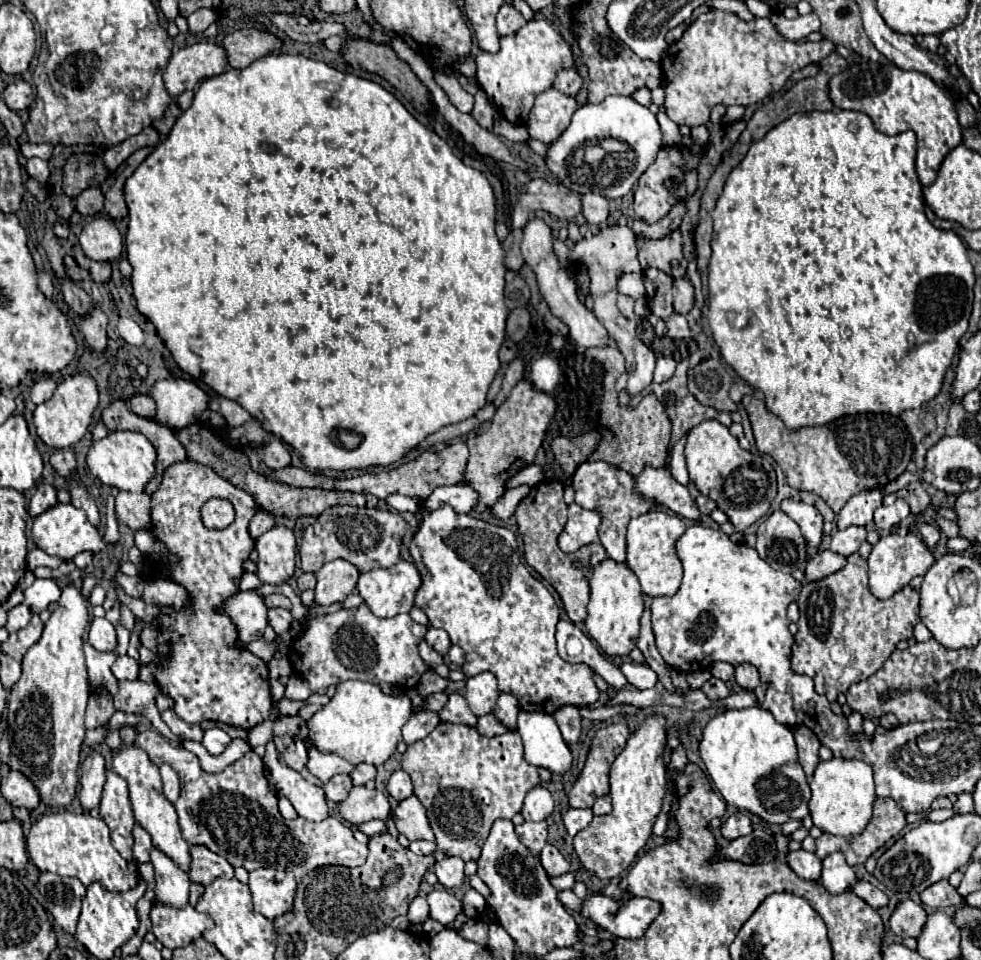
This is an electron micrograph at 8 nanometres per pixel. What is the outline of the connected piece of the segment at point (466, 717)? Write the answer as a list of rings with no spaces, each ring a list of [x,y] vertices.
[[[458,693],[450,695],[448,697],[448,703],[444,705],[444,709],[438,713],[442,721],[448,721],[448,723],[462,723],[462,725],[470,725],[474,727],[478,717],[472,713],[472,709],[468,707],[466,699]]]

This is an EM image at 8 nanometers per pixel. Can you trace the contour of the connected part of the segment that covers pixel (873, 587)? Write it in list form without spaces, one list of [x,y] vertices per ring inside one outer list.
[[[914,529],[908,531],[908,535],[900,537],[900,535],[886,535],[880,537],[880,541],[872,547],[872,553],[868,557],[868,565],[870,565],[870,593],[876,599],[890,599],[894,593],[902,591],[914,577],[924,575],[930,565],[936,561],[934,553],[922,543],[922,539],[918,537],[918,533]]]

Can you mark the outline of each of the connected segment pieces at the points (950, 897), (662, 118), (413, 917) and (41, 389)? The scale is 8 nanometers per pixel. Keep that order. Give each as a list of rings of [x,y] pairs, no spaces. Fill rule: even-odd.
[[[938,881],[934,885],[930,885],[928,889],[924,889],[920,893],[920,899],[926,907],[930,909],[946,909],[946,907],[958,907],[964,903],[964,897],[950,887],[948,881]]]
[[[660,111],[658,115],[658,123],[660,123],[660,129],[662,129],[662,137],[664,137],[664,145],[672,147],[672,145],[678,145],[680,143],[680,133],[678,133],[678,125],[668,119],[668,115],[664,111]]]
[[[416,897],[416,899],[410,903],[408,919],[410,919],[412,923],[422,923],[426,917],[428,917],[428,903],[426,903],[424,897]]]
[[[42,379],[42,381],[38,381],[38,383],[32,387],[30,399],[32,399],[36,405],[40,405],[40,403],[44,403],[44,401],[48,401],[48,399],[52,397],[54,389],[56,389],[56,381],[54,381],[54,379]]]

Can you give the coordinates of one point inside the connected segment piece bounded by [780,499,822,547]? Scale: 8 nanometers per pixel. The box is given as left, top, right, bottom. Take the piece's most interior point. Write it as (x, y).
(808, 517)

